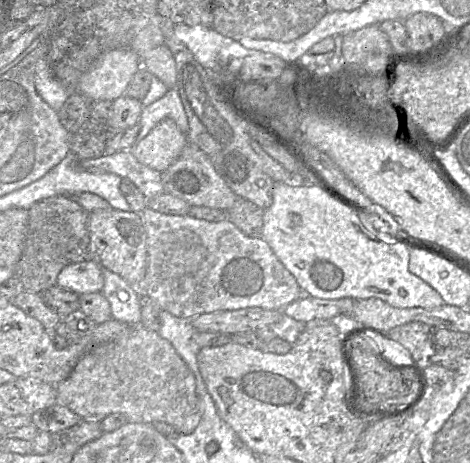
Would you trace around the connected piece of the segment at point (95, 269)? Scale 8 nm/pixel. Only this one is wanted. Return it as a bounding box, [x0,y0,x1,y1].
[57,259,104,295]

